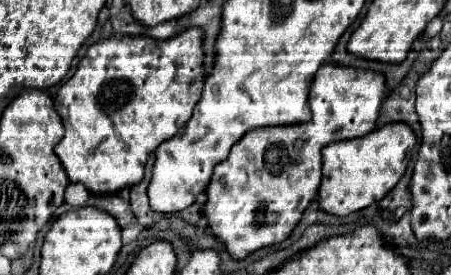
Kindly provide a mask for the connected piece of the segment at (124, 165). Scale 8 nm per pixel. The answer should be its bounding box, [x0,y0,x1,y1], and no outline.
[55,28,205,196]

